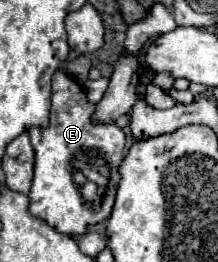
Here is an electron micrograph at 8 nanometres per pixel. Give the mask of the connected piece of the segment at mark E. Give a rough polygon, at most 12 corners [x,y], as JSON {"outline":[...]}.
{"outline":[[64,70],[28,212],[82,236],[112,212],[124,132]]}

